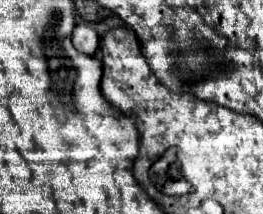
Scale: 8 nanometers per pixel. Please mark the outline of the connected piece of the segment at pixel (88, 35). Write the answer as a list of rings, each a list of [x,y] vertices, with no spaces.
[[[80,22],[76,28],[74,28],[74,34],[72,34],[72,44],[78,52],[82,54],[88,54],[88,56],[94,56],[96,50],[98,50],[98,34],[94,28],[90,28],[88,24]]]

